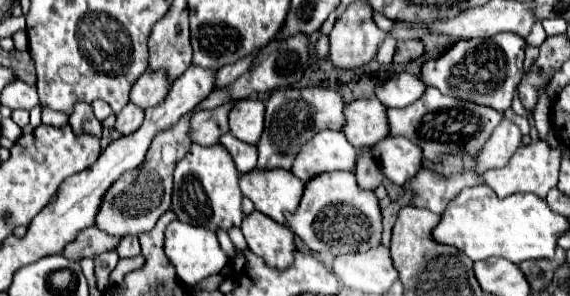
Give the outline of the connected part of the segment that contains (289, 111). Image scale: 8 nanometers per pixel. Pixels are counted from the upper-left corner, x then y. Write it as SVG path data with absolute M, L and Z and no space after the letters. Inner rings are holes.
M277 88L267 100L265 130L257 144L261 170L291 170L295 156L321 130L343 130L345 100L333 88Z

